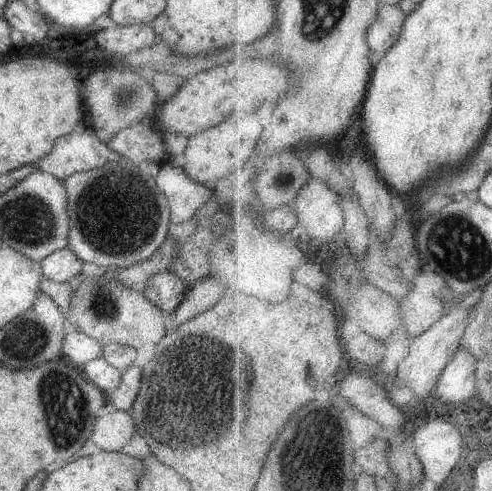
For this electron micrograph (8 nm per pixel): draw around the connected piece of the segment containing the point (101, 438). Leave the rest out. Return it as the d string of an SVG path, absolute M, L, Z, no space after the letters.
M111 408L102 412L95 424L92 440L98 448L108 452L119 453L136 431L135 422L128 413Z

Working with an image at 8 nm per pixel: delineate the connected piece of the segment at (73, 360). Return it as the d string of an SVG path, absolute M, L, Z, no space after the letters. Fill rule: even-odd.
M79 331L65 334L61 347L62 354L75 368L102 357L103 350L104 346L100 342Z

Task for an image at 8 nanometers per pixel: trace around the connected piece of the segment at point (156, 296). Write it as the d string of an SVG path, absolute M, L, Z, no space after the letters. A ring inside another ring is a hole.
M167 270L150 278L144 296L162 314L174 315L190 286Z

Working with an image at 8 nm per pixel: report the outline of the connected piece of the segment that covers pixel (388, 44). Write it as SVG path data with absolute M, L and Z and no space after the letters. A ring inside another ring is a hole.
M382 3L377 22L368 34L371 49L387 54L401 37L407 19L407 13L399 5Z

